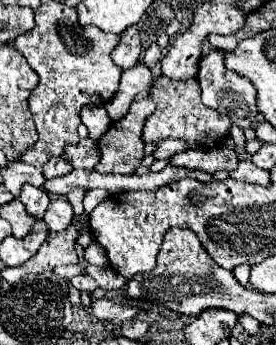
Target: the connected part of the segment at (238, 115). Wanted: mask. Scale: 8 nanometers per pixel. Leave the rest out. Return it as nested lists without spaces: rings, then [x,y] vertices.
[[[214,50],[214,52],[206,54],[206,56],[202,56],[198,82],[200,82],[200,88],[202,88],[202,102],[212,110],[224,112],[224,116],[228,116],[232,120],[232,124],[236,124],[240,128],[248,128],[258,120],[254,86],[248,80],[244,80],[242,76],[238,76],[236,72],[226,70],[222,50]]]

